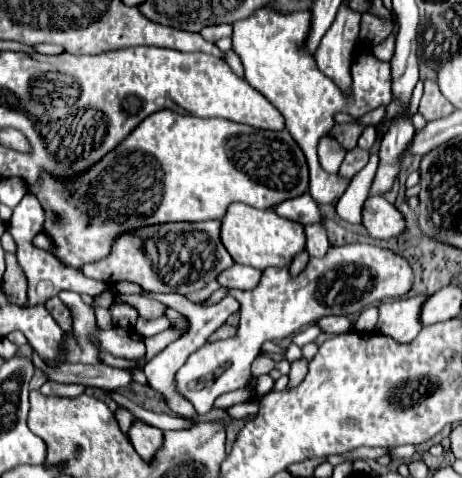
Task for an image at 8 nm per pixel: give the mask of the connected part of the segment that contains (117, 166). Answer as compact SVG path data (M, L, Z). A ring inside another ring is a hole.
M160 110L148 116L128 140L124 140L112 154L102 158L84 178L72 182L52 182L44 178L40 186L30 186L28 190L38 196L40 204L48 214L44 230L56 242L56 256L80 268L86 262L96 262L108 254L112 244L112 234L120 230L134 230L146 224L164 222L200 222L200 220L222 220L226 210L234 202L244 202L260 210L272 210L284 200L302 196L308 192L310 172L304 152L288 130L272 132L258 130L246 124L236 124L222 118L198 118L188 114L176 114L172 110ZM52 210L64 214L64 222L52 222Z

